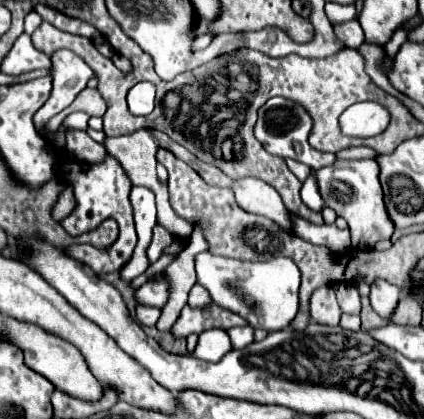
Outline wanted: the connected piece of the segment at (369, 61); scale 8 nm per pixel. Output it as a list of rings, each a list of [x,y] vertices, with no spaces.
[[[361,44],[359,48],[357,48],[357,52],[363,56],[363,60],[365,60],[365,70],[367,70],[367,74],[369,74],[369,78],[375,82],[375,84],[379,84],[379,88],[383,88],[385,92],[389,92],[389,94],[393,94],[393,92],[397,92],[391,84],[389,84],[389,80],[383,76],[383,74],[379,74],[379,68],[377,68],[377,60],[381,60],[381,56],[383,56],[383,48],[377,48],[377,46],[373,46],[373,44]]]

